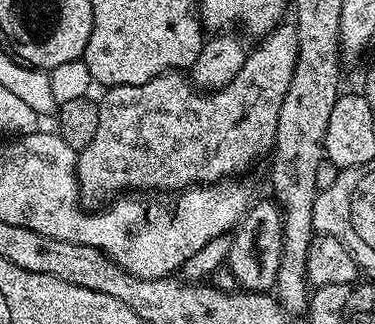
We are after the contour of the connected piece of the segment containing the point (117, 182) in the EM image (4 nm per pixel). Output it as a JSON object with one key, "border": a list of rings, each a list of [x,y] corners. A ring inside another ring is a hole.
{"border":[[[281,23],[276,26],[275,29],[272,30],[271,33],[268,34],[267,37],[263,38],[259,42],[260,45],[255,50],[254,48],[249,52],[248,58],[244,61],[244,66],[242,67],[242,71],[238,71],[238,75],[234,75],[234,79],[230,79],[230,83],[226,87],[222,87],[221,89],[213,89],[211,91],[201,91],[196,88],[195,85],[192,84],[191,80],[183,72],[173,71],[171,73],[163,73],[160,77],[155,77],[154,79],[150,79],[146,83],[142,83],[141,85],[113,85],[111,88],[107,90],[108,93],[104,97],[104,101],[101,100],[99,102],[100,110],[98,111],[98,131],[94,134],[94,139],[90,139],[90,143],[84,149],[79,150],[78,156],[76,158],[76,176],[81,184],[81,186],[88,187],[88,184],[97,185],[100,189],[124,189],[120,191],[128,191],[132,189],[172,189],[171,191],[183,191],[193,185],[199,185],[201,183],[219,183],[225,179],[232,179],[237,176],[236,172],[244,173],[248,168],[251,167],[252,164],[255,163],[256,160],[259,159],[260,156],[267,154],[269,150],[273,148],[276,144],[276,128],[278,127],[278,115],[282,111],[282,103],[286,99],[286,91],[290,87],[290,83],[292,82],[292,76],[294,75],[294,69],[296,67],[296,60],[298,59],[298,47],[300,44],[298,43],[298,39],[296,38],[296,26],[292,23]]]}

